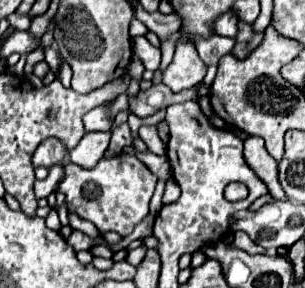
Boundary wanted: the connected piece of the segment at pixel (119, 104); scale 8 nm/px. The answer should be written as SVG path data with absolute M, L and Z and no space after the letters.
M120 94L116 100L110 100L106 104L96 106L94 110L90 110L84 116L84 128L86 132L94 132L94 130L112 130L114 126L114 118L118 112L122 110L130 110L128 108L128 94Z

